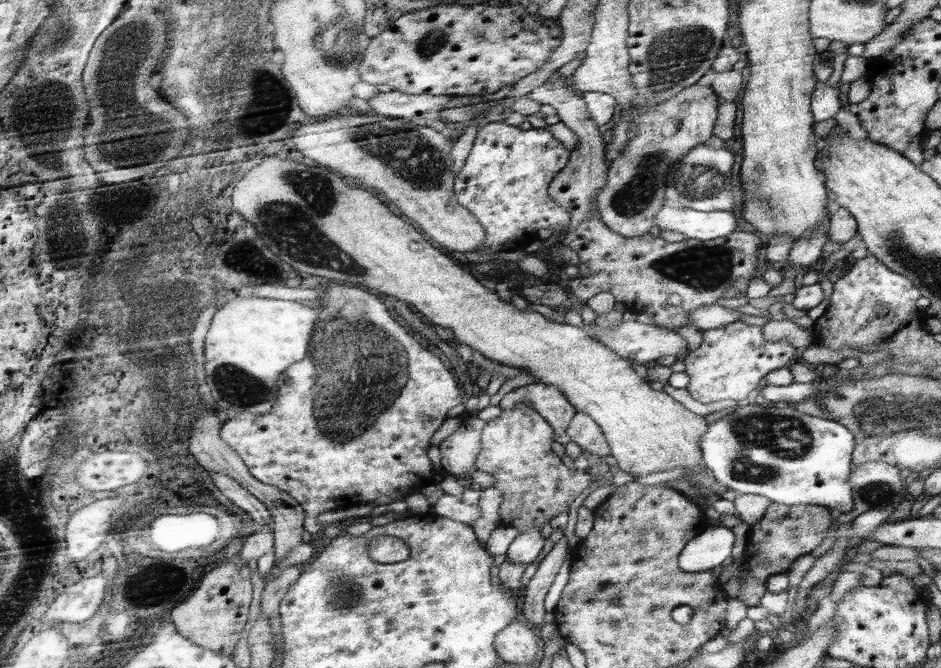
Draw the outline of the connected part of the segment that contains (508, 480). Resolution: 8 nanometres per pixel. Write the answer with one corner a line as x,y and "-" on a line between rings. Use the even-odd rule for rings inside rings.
520,403
501,411
498,418
488,421
483,428
481,451
475,467
492,474
497,480
492,487
504,495
500,522
508,522
512,516
512,525
504,526
516,527
520,533
536,527
542,528
543,524
550,522
566,508
572,512
572,506
576,503
572,498
582,494
594,480
586,470
570,472
568,466
564,466
550,450
555,433
550,425
535,408

